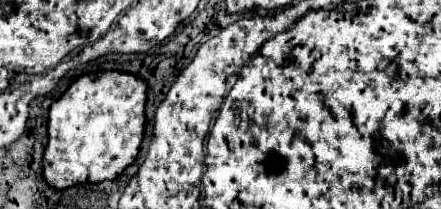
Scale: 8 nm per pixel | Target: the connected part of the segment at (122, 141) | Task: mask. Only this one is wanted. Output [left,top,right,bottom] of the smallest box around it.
[43,72,147,190]

